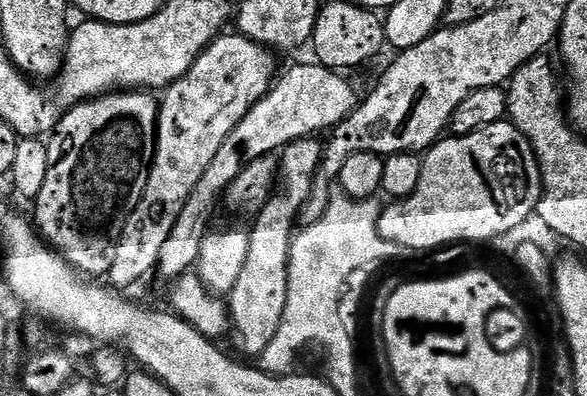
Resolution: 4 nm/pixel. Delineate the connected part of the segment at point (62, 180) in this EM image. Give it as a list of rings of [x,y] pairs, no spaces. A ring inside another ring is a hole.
[[[144,89],[110,92],[70,108],[48,139],[47,181],[35,200],[34,206],[37,207],[31,218],[38,235],[82,276],[100,279],[108,275],[115,260],[115,248],[119,248],[123,228],[147,188],[149,167],[153,165],[153,152],[157,145],[158,113],[158,99]]]

